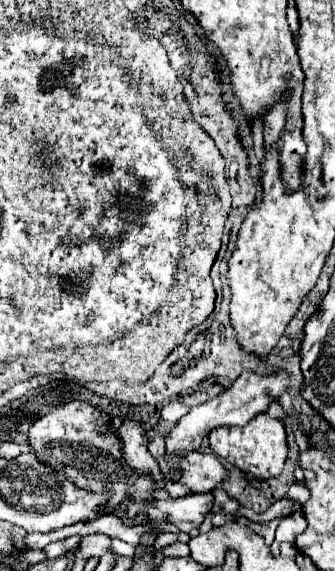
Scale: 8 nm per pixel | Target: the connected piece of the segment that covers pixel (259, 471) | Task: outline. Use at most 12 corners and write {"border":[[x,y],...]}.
{"border":[[258,414],[246,426],[214,428],[216,456],[256,480],[286,462],[282,420]]}

